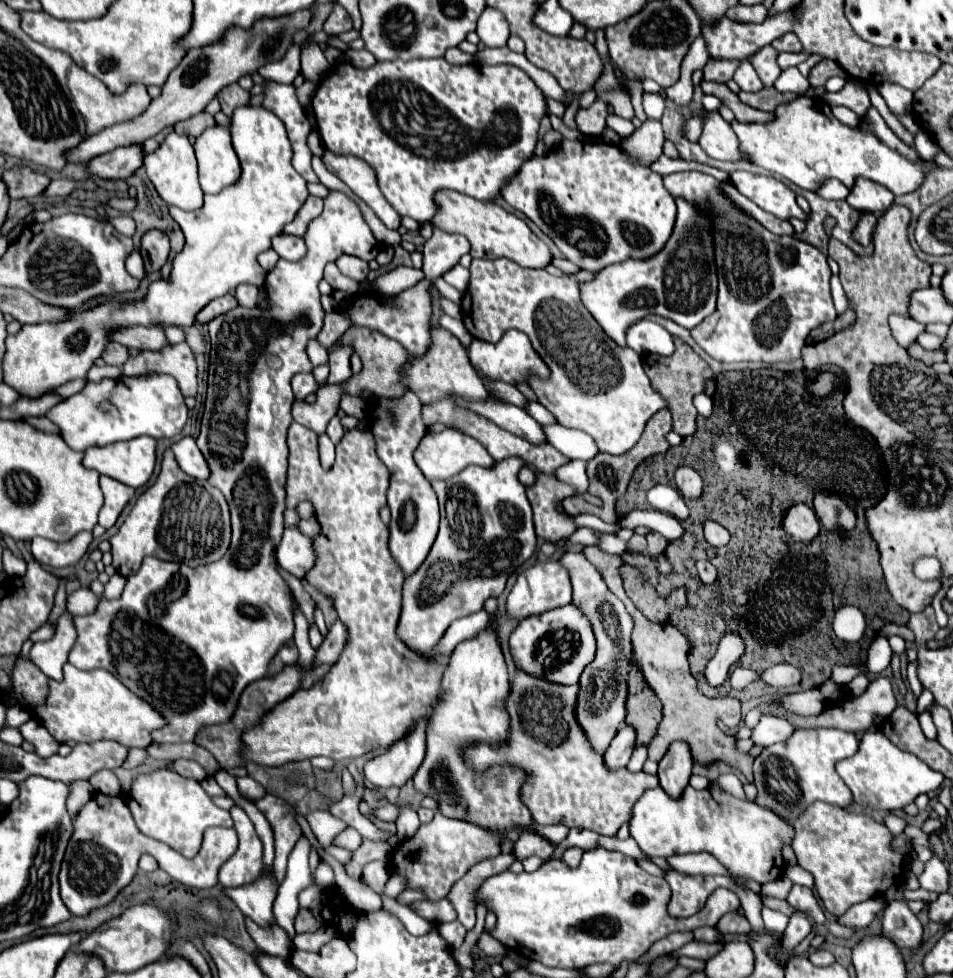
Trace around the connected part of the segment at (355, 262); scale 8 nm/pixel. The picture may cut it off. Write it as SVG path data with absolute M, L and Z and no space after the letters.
M343 254L343 256L337 258L335 264L337 264L337 268L339 268L345 276L349 276L349 278L353 278L353 280L359 280L359 282L363 282L363 280L367 278L367 274L369 274L367 262L361 260L361 258L357 258L357 256Z

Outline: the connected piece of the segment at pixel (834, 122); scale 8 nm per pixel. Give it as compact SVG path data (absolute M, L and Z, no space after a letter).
M803 96L791 104L779 106L775 114L777 118L767 124L743 124L735 120L731 126L739 136L743 152L753 164L787 178L805 190L817 190L819 182L830 177L839 178L847 188L853 188L857 178L869 178L899 196L917 190L931 170L931 164L913 164L875 136L841 124L821 98Z

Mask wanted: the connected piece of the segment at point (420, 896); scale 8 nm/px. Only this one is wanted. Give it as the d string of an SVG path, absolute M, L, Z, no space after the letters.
M404 890L398 895L396 901L400 904L409 905L414 901L423 901L425 900L425 894L421 890Z

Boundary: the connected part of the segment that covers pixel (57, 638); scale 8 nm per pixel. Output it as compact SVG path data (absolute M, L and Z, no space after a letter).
M65 610L57 620L57 632L47 642L35 642L30 650L29 658L33 664L41 668L41 672L53 680L63 678L63 664L77 640L77 630L73 624L73 614Z

